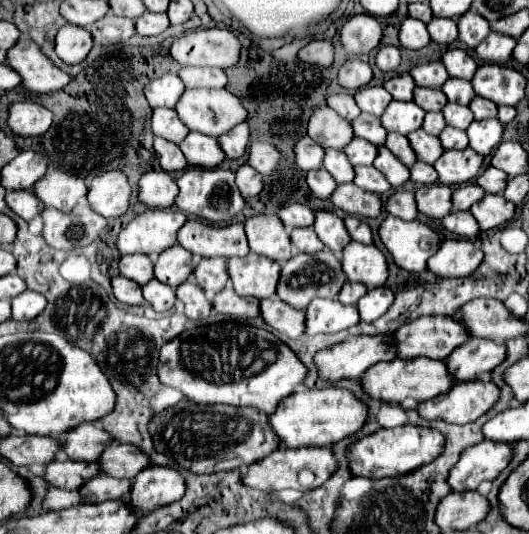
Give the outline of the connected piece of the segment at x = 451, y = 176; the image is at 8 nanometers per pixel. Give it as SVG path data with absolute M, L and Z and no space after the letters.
M449 149L441 155L439 161L435 161L435 169L439 173L439 181L445 185L461 185L467 181L473 181L483 165L483 155L477 151L467 149Z

